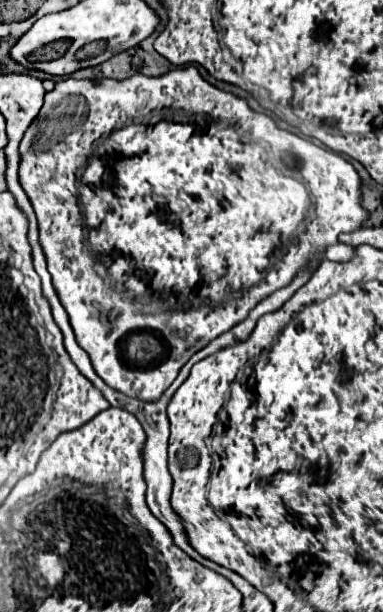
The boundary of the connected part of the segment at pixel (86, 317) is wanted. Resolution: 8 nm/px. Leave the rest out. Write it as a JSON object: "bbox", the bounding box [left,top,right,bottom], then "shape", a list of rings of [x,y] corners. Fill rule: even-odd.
{"bbox":[19,67,367,401],"shape":[[[195,67],[173,69],[167,75],[161,75],[155,79],[147,79],[145,75],[133,75],[131,79],[123,79],[123,81],[113,81],[113,79],[95,79],[95,81],[81,79],[81,81],[77,81],[71,77],[61,79],[55,85],[55,89],[45,95],[45,105],[39,111],[39,119],[35,119],[35,123],[31,123],[31,127],[27,129],[27,135],[23,137],[19,149],[21,149],[19,179],[23,183],[25,193],[29,195],[31,203],[33,203],[35,213],[37,213],[39,239],[41,239],[41,247],[47,255],[47,269],[53,277],[53,285],[57,289],[61,303],[63,303],[65,311],[69,313],[69,321],[75,331],[75,339],[87,351],[95,373],[109,387],[125,393],[127,397],[135,397],[141,401],[155,401],[159,395],[163,395],[163,391],[175,381],[179,369],[189,361],[189,357],[195,351],[203,349],[211,339],[229,331],[235,323],[243,321],[247,317],[247,313],[251,311],[251,307],[255,307],[255,303],[259,303],[273,291],[285,287],[299,271],[303,271],[307,267],[307,263],[311,261],[311,255],[315,251],[325,251],[329,245],[337,243],[341,233],[359,229],[363,225],[363,221],[367,219],[367,211],[361,207],[361,191],[359,191],[361,179],[351,163],[347,163],[335,151],[327,151],[323,147],[313,145],[309,139],[303,139],[295,133],[279,129],[271,117],[251,111],[245,99],[239,99],[233,93],[225,93],[225,91],[209,85],[199,75],[199,71]],[[299,179],[309,185],[311,195],[307,195],[307,187],[303,187],[303,183],[299,183]],[[309,209],[315,211],[315,217],[307,223]],[[91,225],[97,225],[99,229],[95,233],[91,233],[93,231]],[[87,241],[89,241],[91,249],[93,249],[93,245],[97,245],[95,253],[85,251]],[[101,261],[109,269],[117,265],[115,271],[109,271],[109,277],[113,279],[113,283],[123,281],[121,289],[111,287],[103,277],[97,275],[95,265]],[[151,293],[157,301],[171,301],[175,305],[167,313],[145,313],[143,307],[145,307],[145,303],[149,303],[147,299],[151,297]],[[165,349],[167,349],[167,353],[163,355],[163,359],[155,361],[159,357],[159,351],[165,351]]]}

